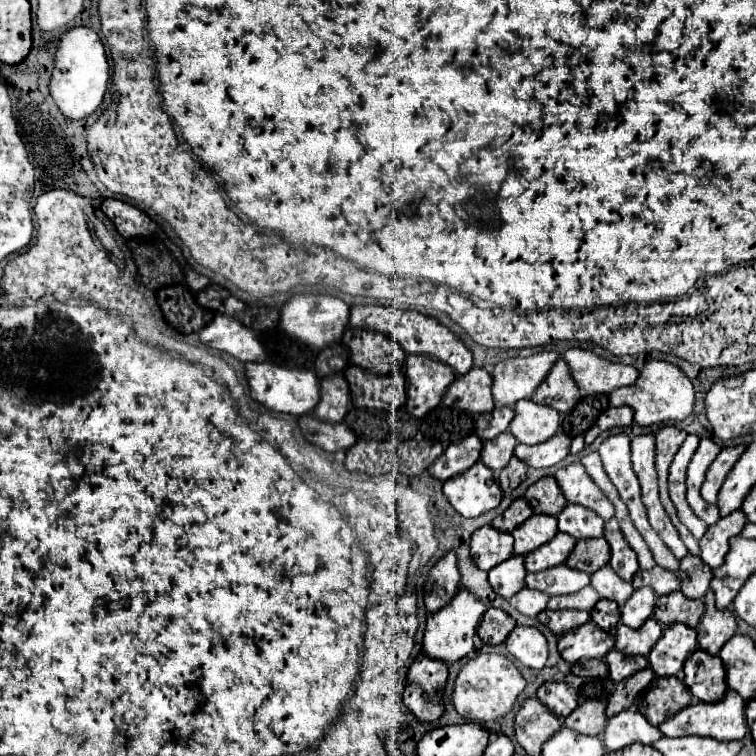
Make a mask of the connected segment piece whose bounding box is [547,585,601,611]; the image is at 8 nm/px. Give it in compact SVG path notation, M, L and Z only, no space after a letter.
M587 585L587 587L583 587L577 593L561 595L561 597L551 597L547 607L549 609L583 609L583 611L589 611L589 607L595 607L595 603L599 599L601 597L597 595L597 591L591 585Z

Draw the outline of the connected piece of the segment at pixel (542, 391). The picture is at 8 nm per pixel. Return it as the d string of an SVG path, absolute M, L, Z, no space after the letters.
M559 359L553 365L553 369L545 377L545 381L537 387L537 391L531 397L531 401L553 407L559 413L571 411L571 407L575 407L575 403L579 403L579 399L581 399L579 387L575 385L575 381L569 373L569 367L563 359Z

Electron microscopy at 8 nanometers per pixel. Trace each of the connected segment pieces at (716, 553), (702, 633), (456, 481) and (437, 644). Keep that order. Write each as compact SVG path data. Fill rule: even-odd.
M733 511L731 515L721 517L715 525L711 525L699 539L703 563L707 563L711 569L717 569L729 551L729 539L739 535L745 523L747 519L743 511Z
M711 591L705 595L705 613L697 625L697 643L699 649L709 655L717 655L721 647L735 635L737 621L731 611L719 611L713 603Z
M481 461L457 477L447 479L443 493L463 517L479 517L501 503L501 487L493 471Z
M459 587L455 593L455 599L447 603L447 607L427 615L427 627L425 627L425 639L423 639L423 651L431 659L439 659L445 663L455 663L461 657L465 657L473 649L473 637L477 633L479 621L485 613L485 605L465 587Z

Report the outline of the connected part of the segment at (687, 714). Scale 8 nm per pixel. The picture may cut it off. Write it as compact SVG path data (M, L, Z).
M727 691L725 697L717 703L691 703L689 707L681 709L677 715L667 719L663 725L659 725L659 731L665 737L685 737L685 735L699 735L699 737L711 737L717 741L737 741L743 739L747 733L745 723L745 701L735 693Z

